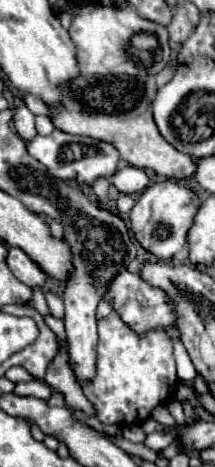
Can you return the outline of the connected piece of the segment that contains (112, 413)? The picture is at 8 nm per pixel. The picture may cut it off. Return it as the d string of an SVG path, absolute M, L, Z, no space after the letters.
M116 312L98 322L98 370L94 380L82 382L82 392L96 406L96 416L104 424L128 426L146 420L154 406L172 400L178 376L172 352L172 340L164 332L148 332L138 336L132 332Z

